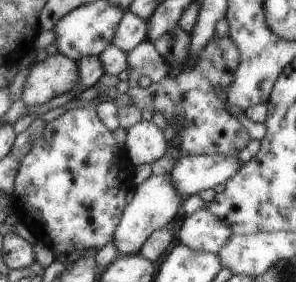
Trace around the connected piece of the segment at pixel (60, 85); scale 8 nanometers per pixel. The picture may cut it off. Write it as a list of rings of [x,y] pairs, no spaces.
[[[56,53],[45,55],[30,66],[24,81],[21,99],[26,106],[44,105],[62,93],[70,93],[78,87],[78,62]]]

